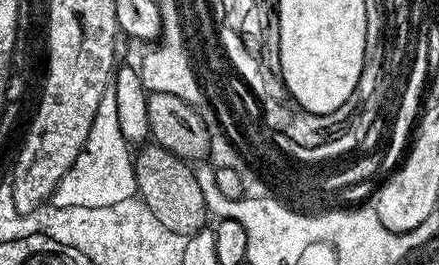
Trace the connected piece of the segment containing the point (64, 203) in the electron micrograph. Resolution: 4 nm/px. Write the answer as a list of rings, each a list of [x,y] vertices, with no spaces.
[[[106,88],[103,99],[99,99],[99,111],[91,123],[87,143],[75,163],[63,175],[55,187],[51,203],[55,207],[111,207],[111,203],[123,203],[137,192],[137,180],[133,170],[130,144],[119,131],[119,113],[115,111],[115,91]]]

